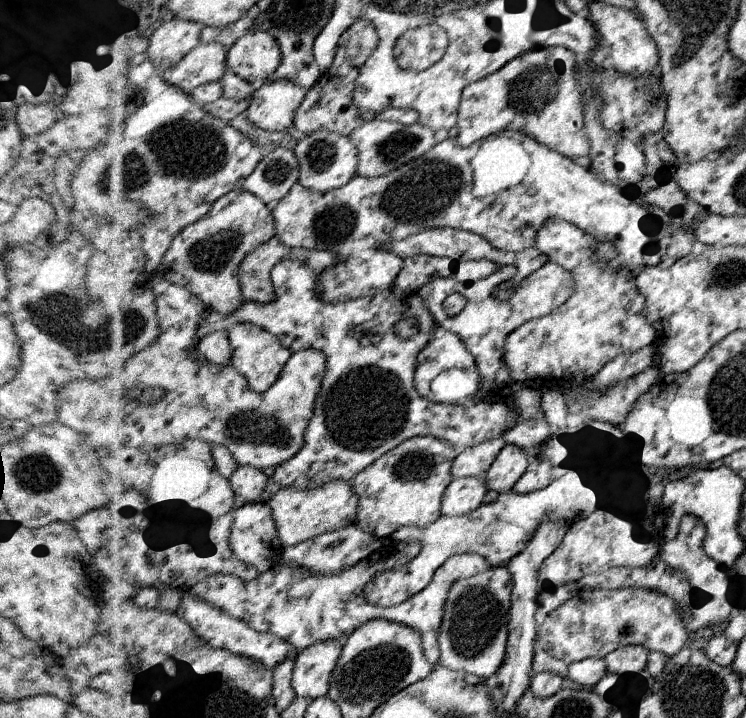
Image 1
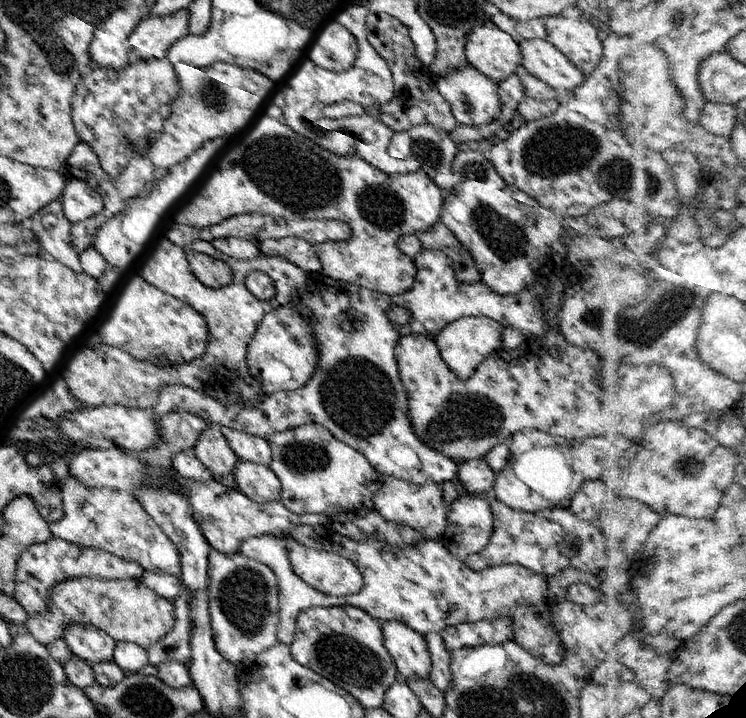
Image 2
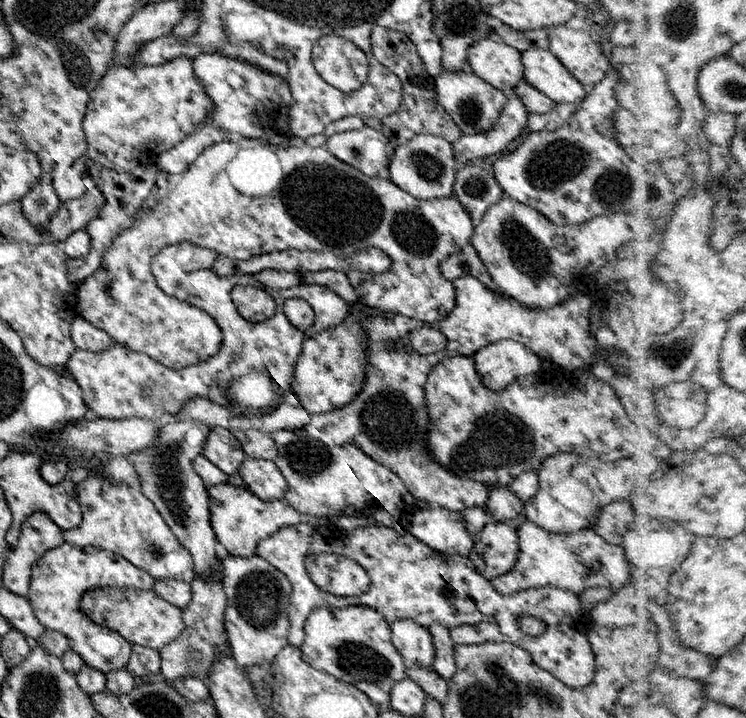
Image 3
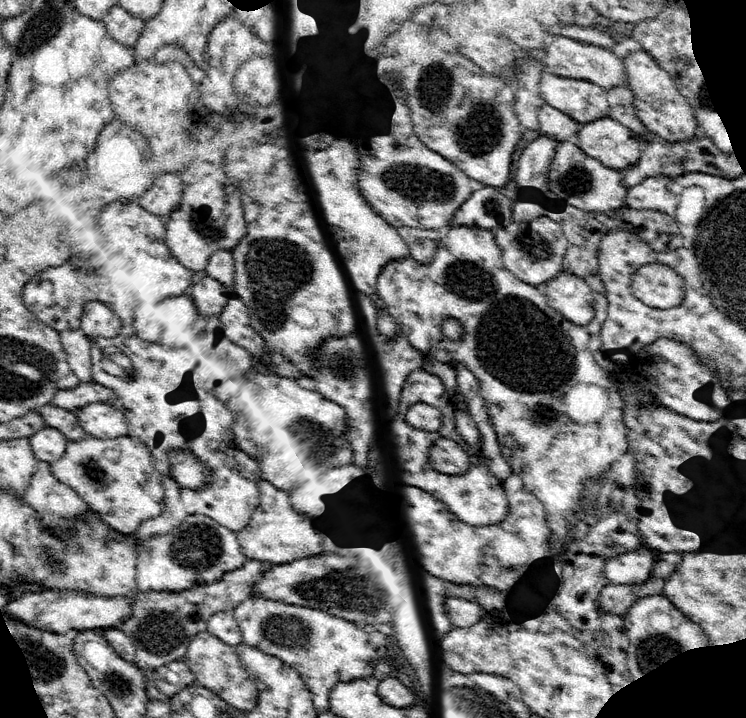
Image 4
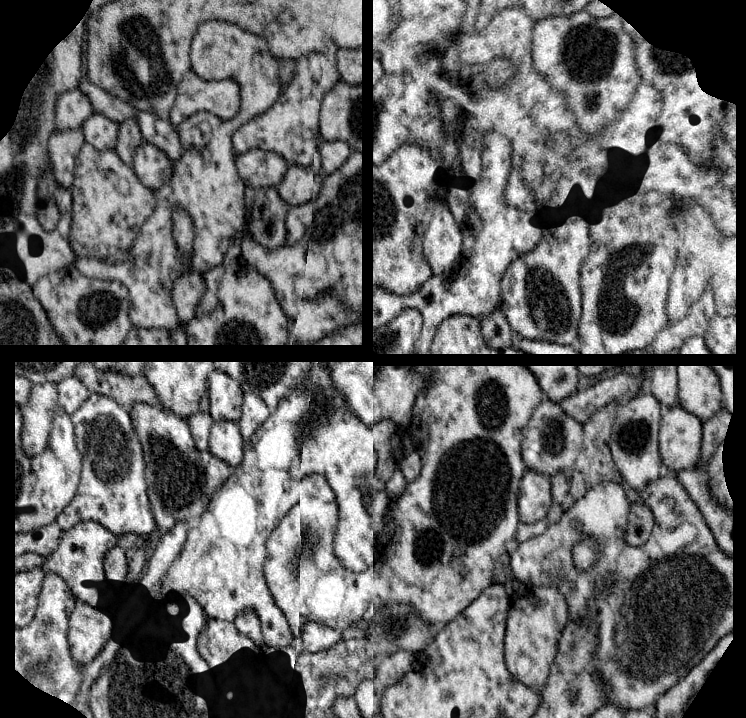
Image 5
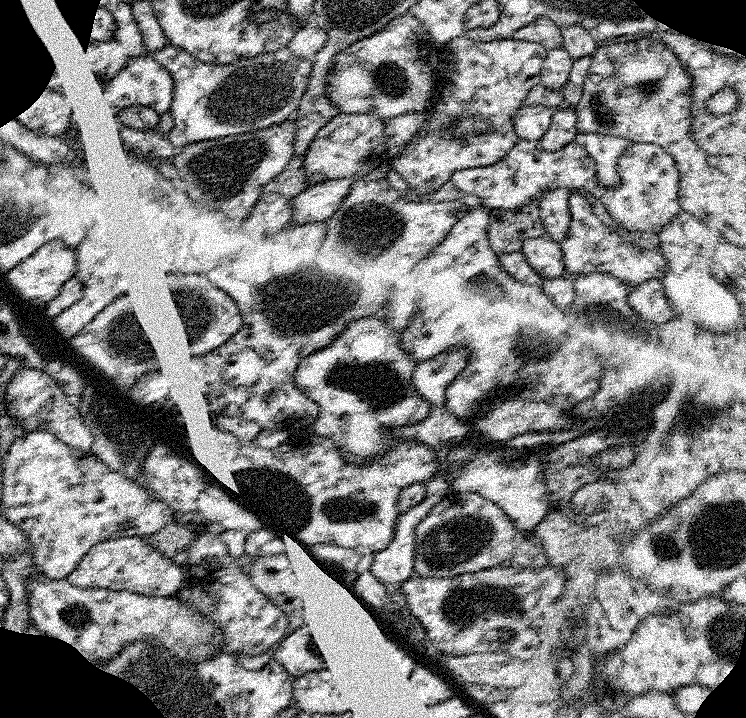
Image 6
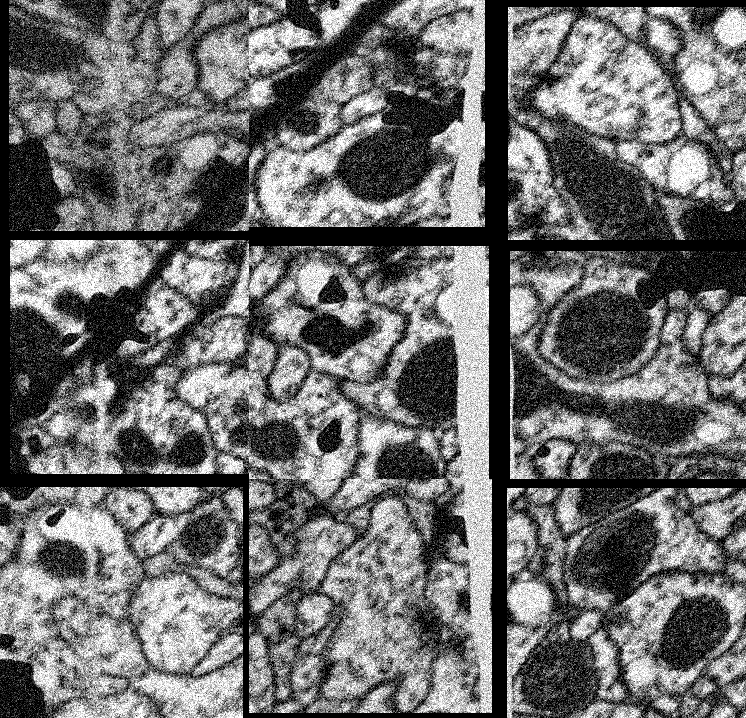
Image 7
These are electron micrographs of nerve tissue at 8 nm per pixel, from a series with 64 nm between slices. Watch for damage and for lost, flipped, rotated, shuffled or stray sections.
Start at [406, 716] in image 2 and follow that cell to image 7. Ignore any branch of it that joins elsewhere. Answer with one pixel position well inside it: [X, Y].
[310, 674]

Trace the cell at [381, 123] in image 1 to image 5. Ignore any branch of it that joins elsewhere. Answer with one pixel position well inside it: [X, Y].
[532, 498]

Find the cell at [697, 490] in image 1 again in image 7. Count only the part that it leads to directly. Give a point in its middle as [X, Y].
[718, 520]

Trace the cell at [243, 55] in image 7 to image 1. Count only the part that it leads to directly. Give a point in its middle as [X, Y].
[208, 64]

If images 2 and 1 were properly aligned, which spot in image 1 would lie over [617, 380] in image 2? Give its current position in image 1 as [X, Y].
[109, 390]

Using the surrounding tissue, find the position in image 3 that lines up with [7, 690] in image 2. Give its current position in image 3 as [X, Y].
[22, 695]

